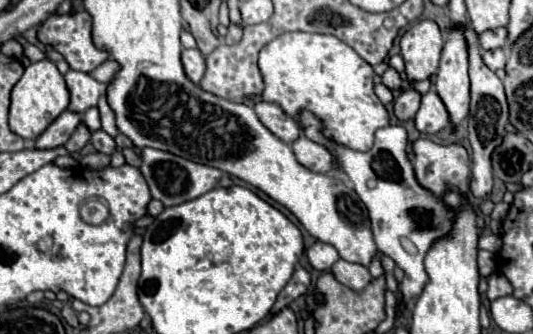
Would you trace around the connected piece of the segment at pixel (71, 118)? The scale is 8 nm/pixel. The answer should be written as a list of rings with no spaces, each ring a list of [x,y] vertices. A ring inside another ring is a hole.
[[[64,110],[36,140],[34,148],[38,150],[48,150],[48,148],[58,148],[64,146],[70,138],[70,134],[76,130],[80,124],[80,114],[74,114],[70,110]]]

